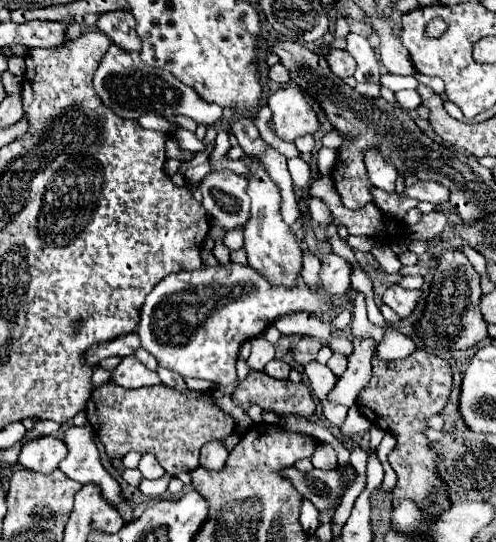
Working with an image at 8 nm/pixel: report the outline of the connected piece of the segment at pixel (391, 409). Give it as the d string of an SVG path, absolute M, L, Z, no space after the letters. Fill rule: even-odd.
M417 349L405 359L399 361L379 361L373 357L373 377L369 385L359 393L357 407L359 411L385 433L391 433L397 439L395 449L389 455L389 463L397 473L397 485L391 493L391 503L401 499L411 499L427 513L427 517L437 517L451 507L449 487L441 481L437 473L437 463L441 455L433 451L431 441L425 435L427 419L439 415L447 405L453 385L453 369L447 359ZM443 485L443 491L441 491Z

